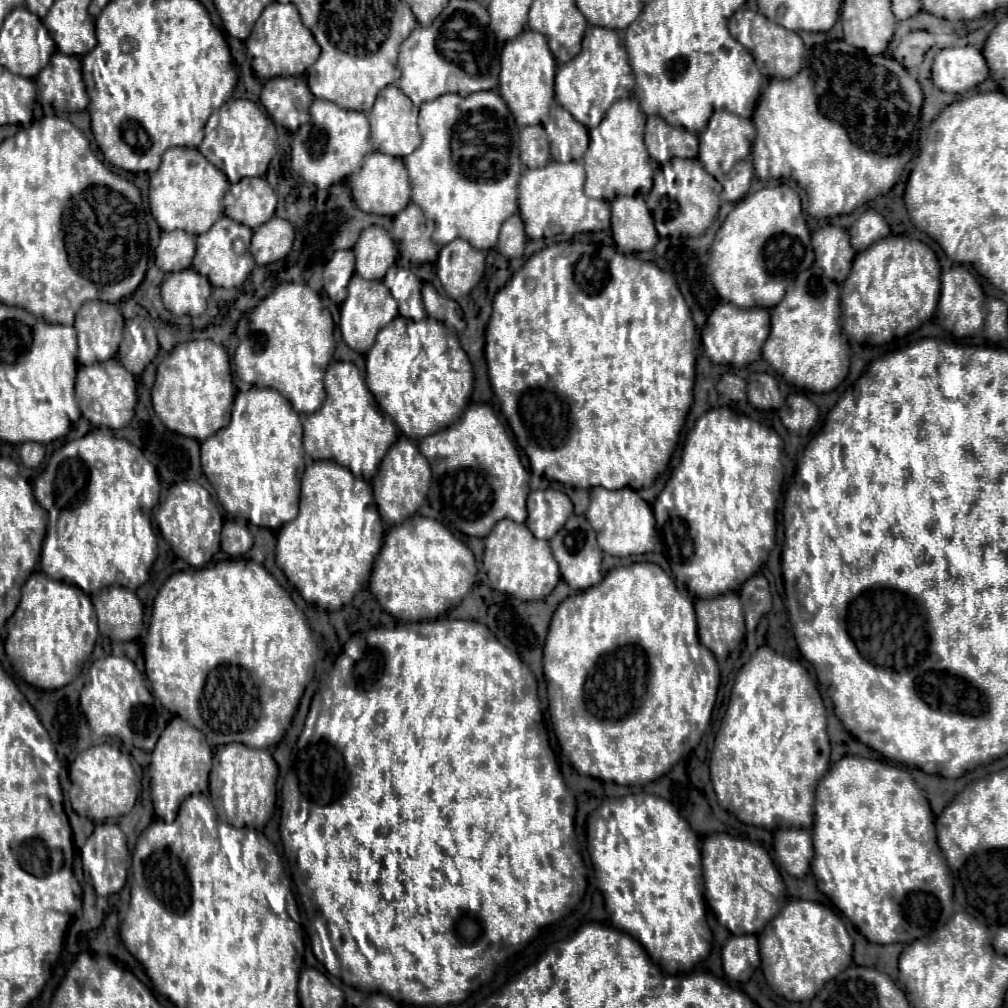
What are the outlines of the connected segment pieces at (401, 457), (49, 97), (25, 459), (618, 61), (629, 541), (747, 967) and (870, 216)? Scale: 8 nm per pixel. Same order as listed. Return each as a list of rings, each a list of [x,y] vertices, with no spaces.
[[[401,436],[385,454],[377,476],[373,478],[373,498],[377,502],[381,518],[387,524],[399,524],[411,518],[419,510],[421,502],[427,498],[429,482],[431,482],[431,468],[427,458],[421,456],[419,448],[407,436]]]
[[[55,52],[51,62],[41,70],[37,80],[39,98],[49,102],[59,112],[85,110],[89,104],[81,78],[81,60],[63,52]]]
[[[25,442],[19,448],[19,456],[21,456],[21,462],[27,468],[35,468],[35,466],[39,466],[43,462],[45,448],[43,448],[43,444],[37,444],[37,442]]]
[[[589,26],[583,38],[583,50],[563,64],[555,74],[555,98],[571,116],[587,128],[595,128],[609,106],[619,98],[629,98],[635,86],[633,70],[627,62],[625,44],[615,30]]]
[[[601,486],[593,488],[587,520],[591,522],[597,534],[597,542],[601,550],[611,556],[625,558],[633,554],[661,552],[663,549],[662,540],[655,527],[652,507],[631,488],[621,488],[621,490],[603,490]]]
[[[754,935],[731,936],[721,956],[727,978],[744,983],[760,965],[758,938]]]
[[[865,210],[849,228],[849,234],[851,234],[851,246],[855,250],[865,250],[867,246],[875,244],[879,238],[889,236],[889,226],[879,212]]]

